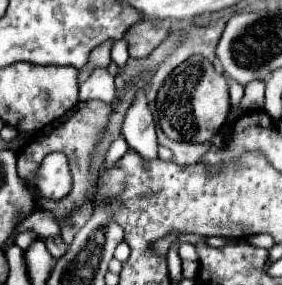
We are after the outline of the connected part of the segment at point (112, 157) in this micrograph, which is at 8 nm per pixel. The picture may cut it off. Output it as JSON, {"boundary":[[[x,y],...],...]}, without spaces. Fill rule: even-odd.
{"boundary":[[[118,137],[112,145],[110,145],[110,149],[108,149],[108,153],[106,153],[106,159],[104,159],[104,169],[108,169],[108,167],[112,167],[124,153],[128,151],[128,143],[124,141],[124,137]]]}

